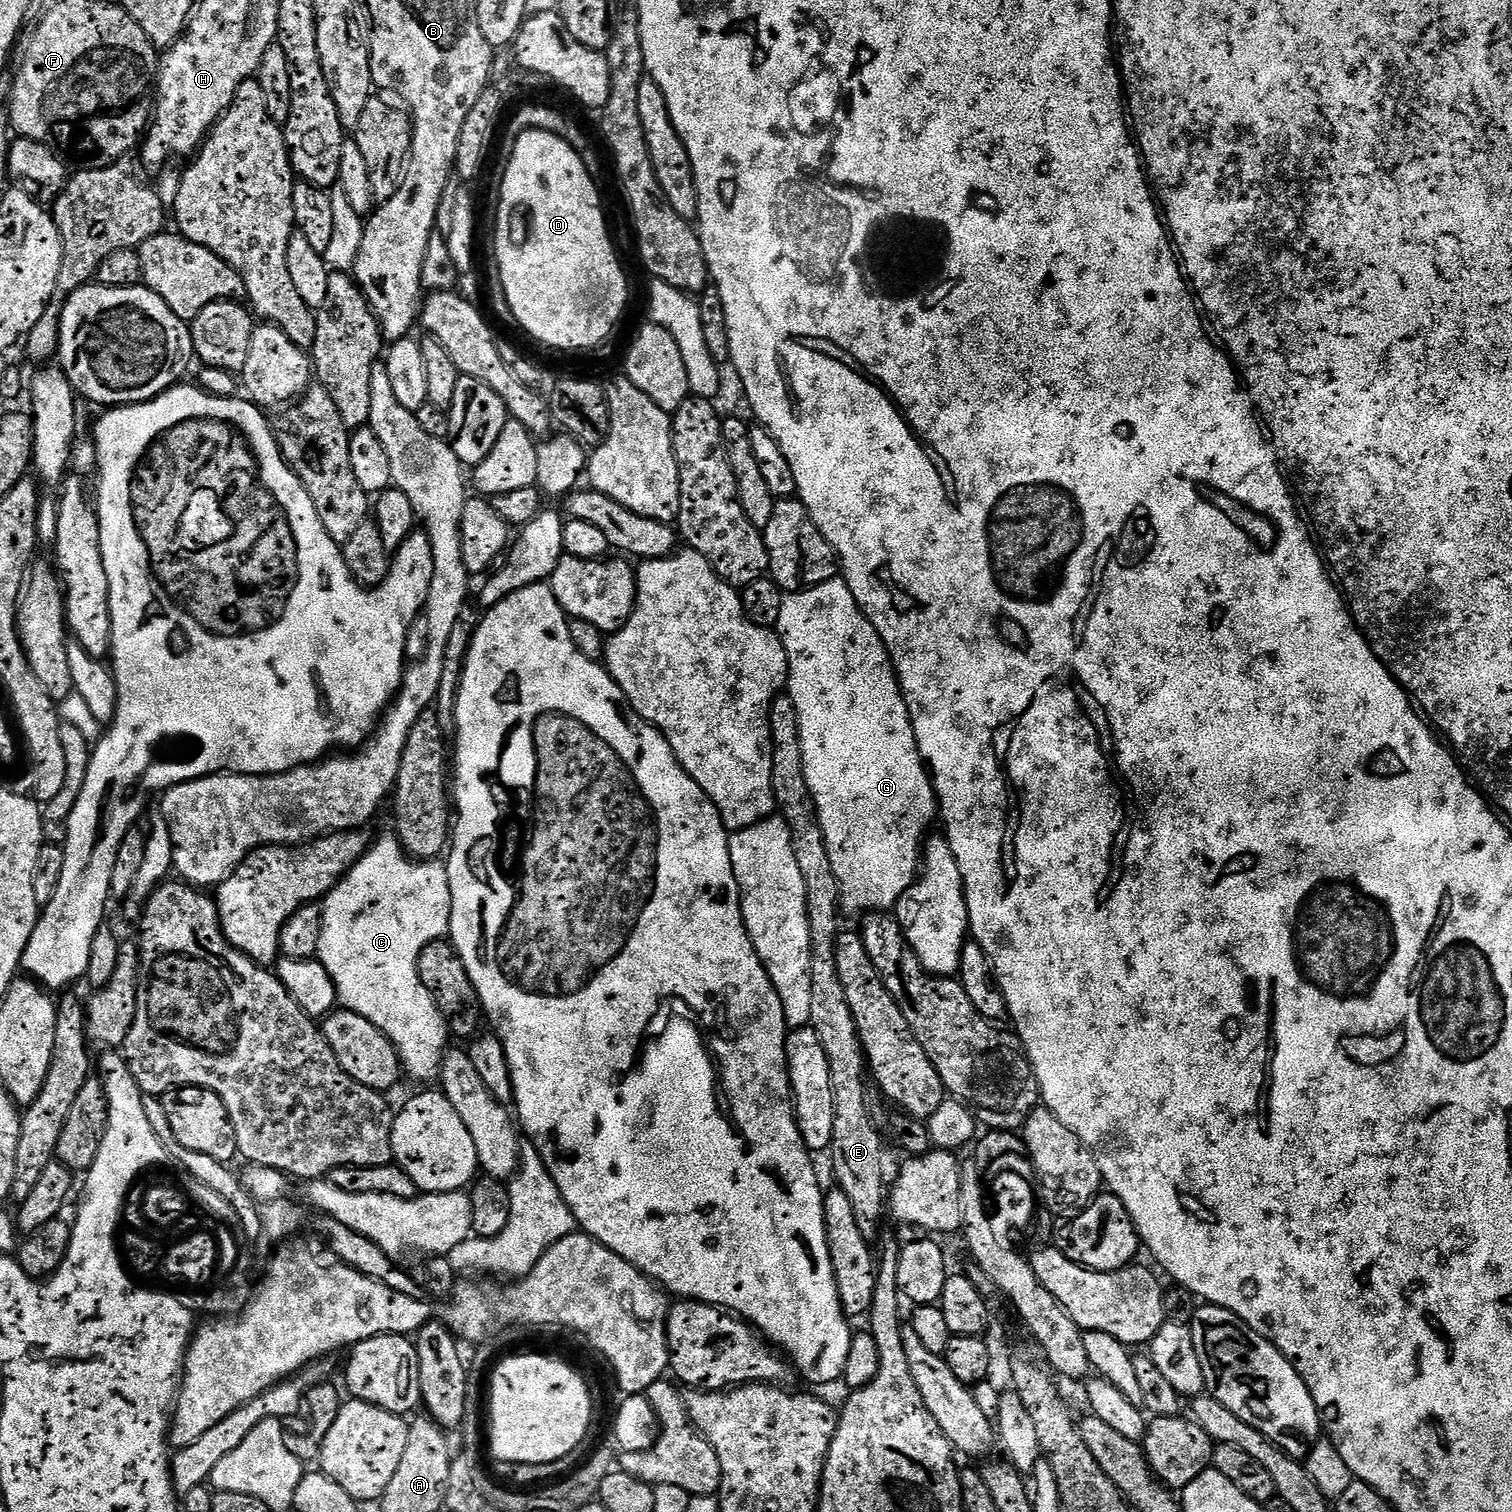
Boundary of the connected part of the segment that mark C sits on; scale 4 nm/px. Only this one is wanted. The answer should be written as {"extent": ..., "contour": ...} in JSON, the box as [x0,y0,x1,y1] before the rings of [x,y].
{"extent":[318,834,452,1081],"contour":[[[389,834],[369,847],[347,876],[324,897],[322,907],[324,925],[318,959],[336,986],[339,1003],[347,1011],[362,1014],[366,1022],[374,1022],[390,1038],[407,1075],[409,1072],[416,1080],[435,1081],[444,1065],[450,1033],[448,1020],[420,977],[420,955],[430,942],[445,939],[452,926],[447,867],[436,860],[421,862],[409,856],[399,836]]]}

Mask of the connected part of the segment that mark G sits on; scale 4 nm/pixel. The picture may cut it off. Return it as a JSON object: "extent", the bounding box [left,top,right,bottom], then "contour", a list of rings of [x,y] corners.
{"extent":[774,578,938,914],"contour":[[[844,578],[787,593],[774,631],[788,655],[786,692],[798,710],[806,786],[816,804],[834,878],[838,878],[841,905],[859,914],[895,909],[918,879],[928,827],[938,816],[936,789],[916,745],[896,667]]]}

